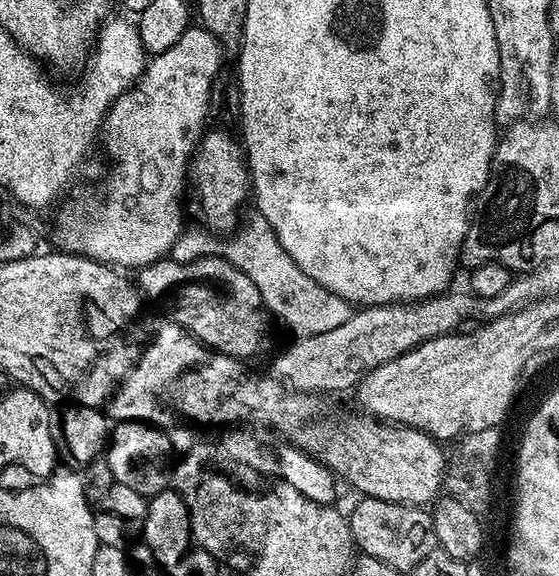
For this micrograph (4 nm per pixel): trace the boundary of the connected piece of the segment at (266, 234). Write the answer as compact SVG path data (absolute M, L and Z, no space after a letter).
M257 212L241 219L236 233L226 242L224 257L236 268L240 268L260 288L260 296L264 300L267 310L275 319L278 318L294 333L295 339L316 336L320 332L332 332L332 328L340 328L344 320L348 320L352 313L351 303L345 302L340 296L328 292L312 276L308 276L284 252L280 240L276 240L276 232L272 232L272 224L264 220L264 216Z

